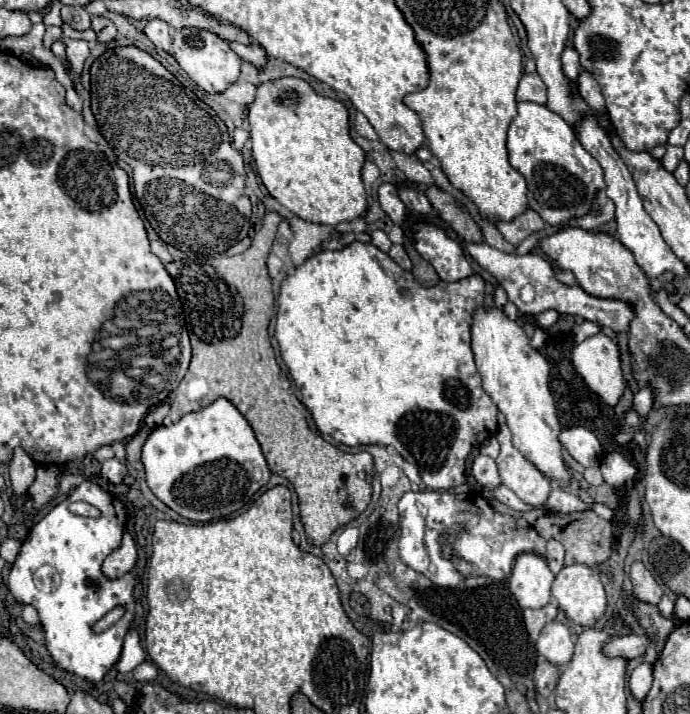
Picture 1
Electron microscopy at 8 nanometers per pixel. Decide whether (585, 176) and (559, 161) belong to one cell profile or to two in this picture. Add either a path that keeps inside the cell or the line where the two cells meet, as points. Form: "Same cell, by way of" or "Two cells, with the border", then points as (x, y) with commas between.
Same cell, by way of (579, 173)

